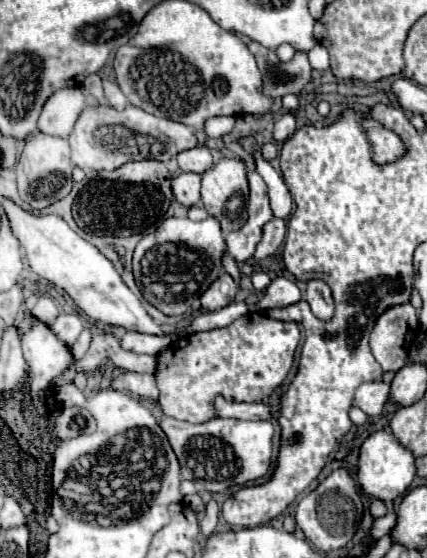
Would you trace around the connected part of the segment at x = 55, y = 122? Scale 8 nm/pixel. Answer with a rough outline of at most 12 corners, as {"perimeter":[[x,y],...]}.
{"perimeter":[[79,87],[53,93],[39,131],[67,137],[87,97]]}

